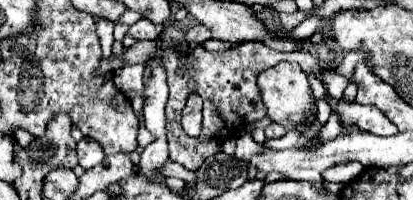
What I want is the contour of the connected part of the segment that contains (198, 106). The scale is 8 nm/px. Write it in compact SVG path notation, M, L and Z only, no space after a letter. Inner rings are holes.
M196 94L188 98L182 110L182 128L188 136L198 136L202 130L202 100Z

